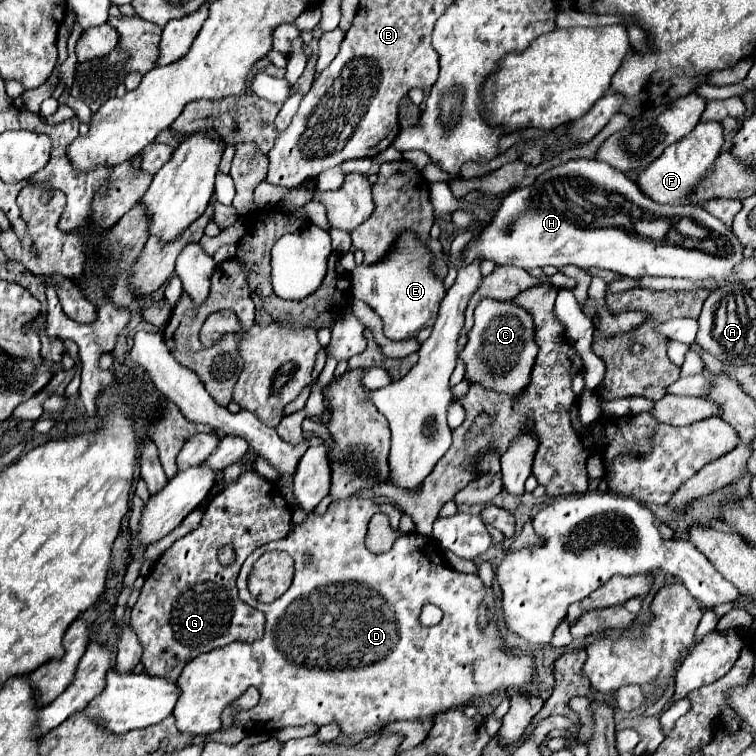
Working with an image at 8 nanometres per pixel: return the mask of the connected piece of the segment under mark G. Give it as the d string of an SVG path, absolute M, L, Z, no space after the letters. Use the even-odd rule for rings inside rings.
M255 470L243 472L233 486L227 486L221 494L213 496L211 502L205 508L201 524L189 532L187 536L179 538L151 568L147 574L137 604L131 608L129 622L133 630L137 632L141 644L143 644L143 656L141 662L145 666L145 674L153 676L165 676L175 674L173 670L183 668L187 662L191 662L201 652L211 652L215 648L227 646L231 642L253 642L263 636L265 618L259 610L251 608L249 604L241 602L237 596L237 574L245 558L259 546L271 540L281 540L291 532L291 508L283 494L279 492L279 486L275 482L265 480ZM225 544L231 544L237 552L237 560L231 566L221 566L217 560L217 550Z

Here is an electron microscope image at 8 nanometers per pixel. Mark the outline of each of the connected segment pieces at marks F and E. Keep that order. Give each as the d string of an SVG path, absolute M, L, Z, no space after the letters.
M699 122L679 142L667 146L661 158L649 164L647 170L639 176L637 184L651 200L659 204L685 204L687 196L713 168L713 162L717 160L721 146L723 146L723 126L719 122Z
M405 232L395 242L389 256L373 266L357 266L351 272L353 296L369 304L383 320L383 334L389 340L409 340L415 338L419 330L433 326L437 320L437 310L441 298L445 296L445 286L431 272L433 256L425 250L425 244L417 240L413 232Z

